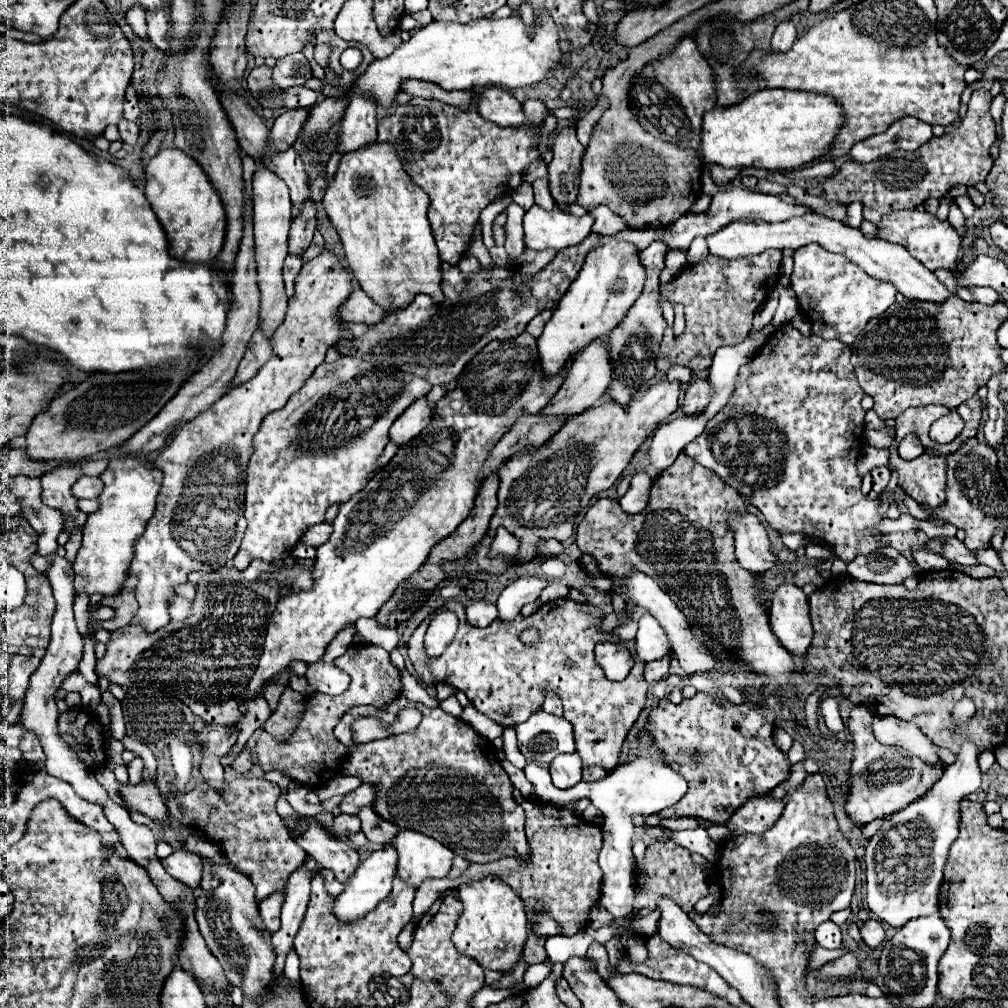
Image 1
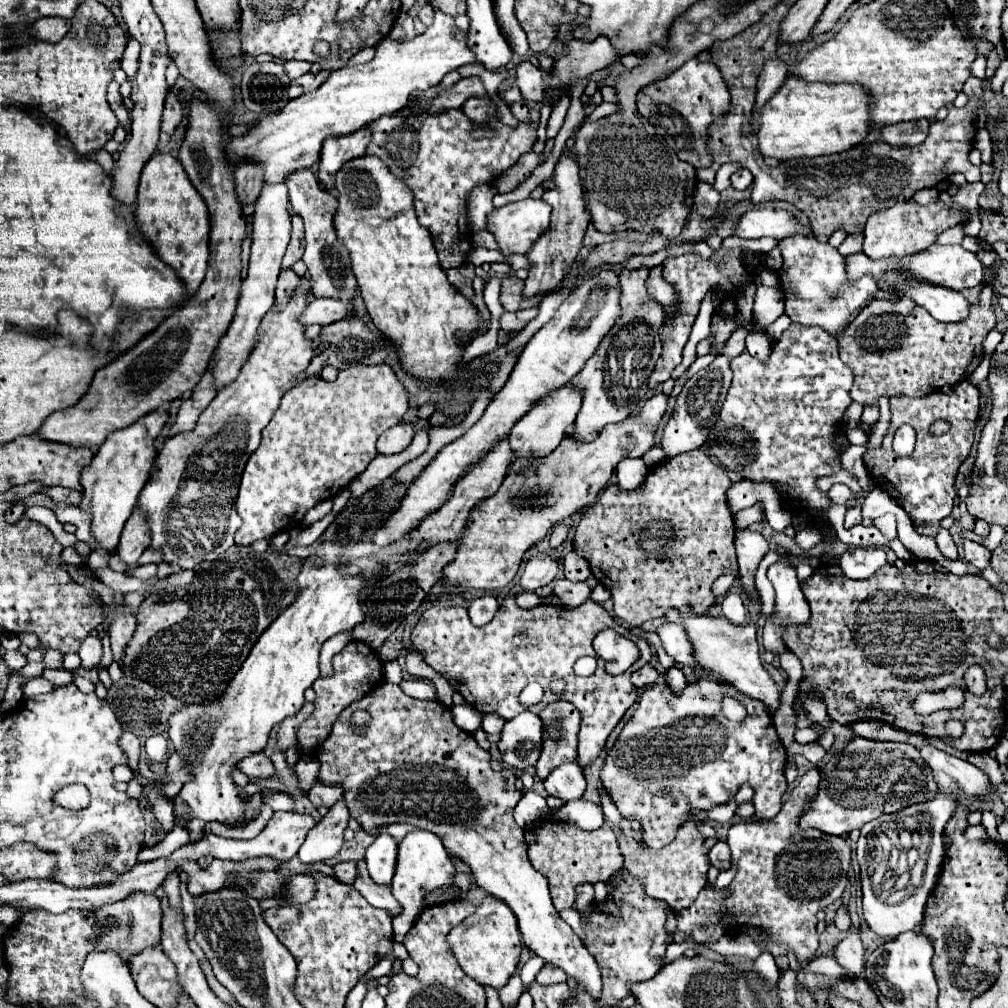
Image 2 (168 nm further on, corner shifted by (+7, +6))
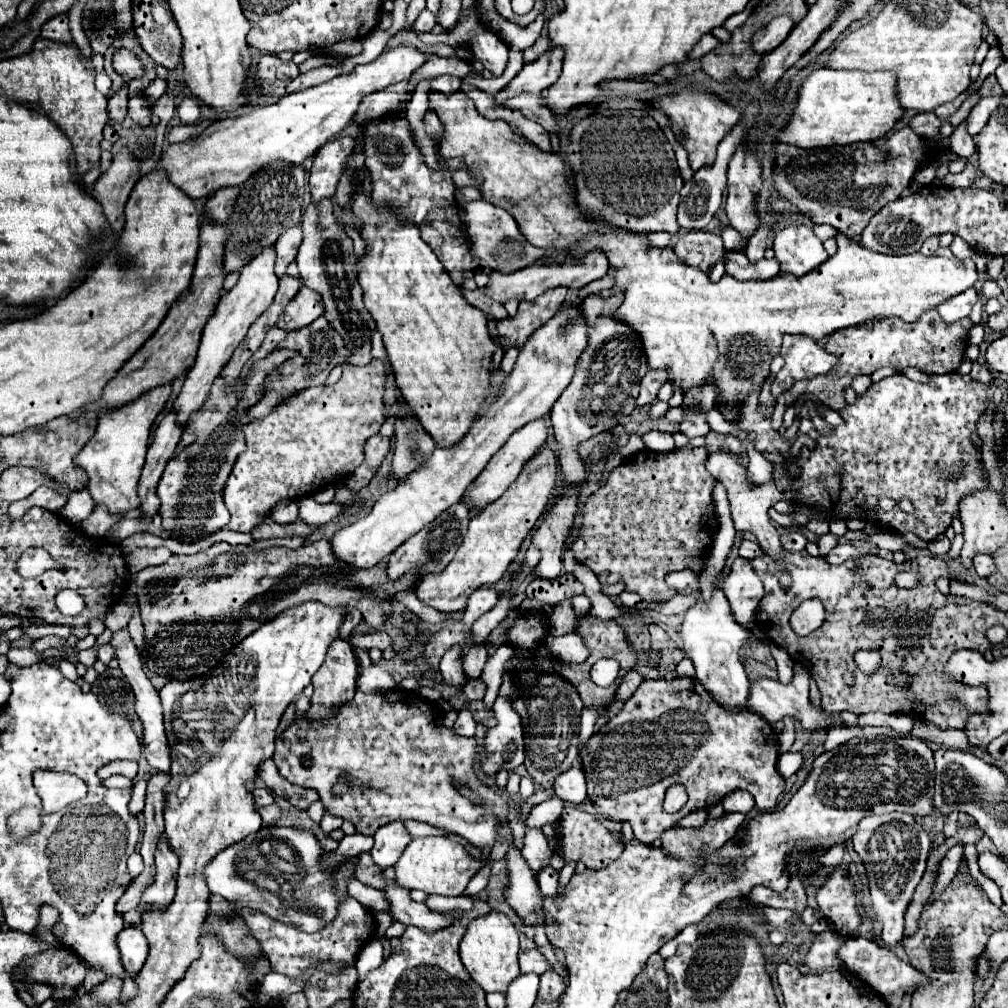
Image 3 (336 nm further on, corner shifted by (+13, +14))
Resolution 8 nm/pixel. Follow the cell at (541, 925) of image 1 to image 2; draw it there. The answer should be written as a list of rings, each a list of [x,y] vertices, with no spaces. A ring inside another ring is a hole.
[[[387,682],[341,712],[329,738],[319,748],[319,782],[339,784],[343,788],[351,818],[355,818],[371,836],[377,836],[375,828],[397,822],[409,822],[415,828],[441,836],[443,846],[471,866],[477,886],[507,902],[507,906],[517,916],[523,944],[545,962],[551,962],[553,966],[565,970],[577,980],[579,986],[587,988],[595,998],[599,998],[601,972],[597,968],[597,962],[583,946],[581,938],[557,914],[549,896],[547,880],[529,862],[525,830],[521,830],[513,820],[513,808],[521,798],[521,792],[515,790],[515,774],[511,770],[495,772],[489,762],[489,752],[481,750],[469,732],[455,726],[451,710],[447,706],[443,706],[441,702],[413,700],[403,694],[397,684]],[[355,710],[365,710],[371,714],[367,728],[351,728],[349,720]]]

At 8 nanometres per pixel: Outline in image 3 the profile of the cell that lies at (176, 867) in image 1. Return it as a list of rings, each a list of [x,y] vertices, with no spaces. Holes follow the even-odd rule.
[[[263,826],[259,832],[249,834],[211,858],[209,864],[205,864],[203,878],[211,894],[219,894],[237,906],[261,910],[305,932],[317,932],[335,918],[339,902],[331,872],[323,872],[317,866],[321,854],[323,850],[311,832]]]

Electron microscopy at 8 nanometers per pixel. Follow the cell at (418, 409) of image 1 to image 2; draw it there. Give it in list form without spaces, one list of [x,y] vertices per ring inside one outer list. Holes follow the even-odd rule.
[[[399,424],[391,430],[385,430],[379,440],[377,440],[377,452],[379,454],[397,454],[397,452],[403,452],[409,442],[413,440],[413,428],[411,424]]]

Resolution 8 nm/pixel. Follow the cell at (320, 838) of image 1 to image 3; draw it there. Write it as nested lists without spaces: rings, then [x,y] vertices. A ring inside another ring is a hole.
[[[387,868],[383,870],[385,876],[385,888],[383,894],[389,900],[389,914],[399,920],[401,924],[413,924],[419,926],[427,932],[433,930],[441,930],[445,926],[449,926],[453,922],[455,916],[459,916],[459,912],[431,912],[425,904],[413,902],[409,896],[409,890],[403,890],[395,884],[395,870]]]

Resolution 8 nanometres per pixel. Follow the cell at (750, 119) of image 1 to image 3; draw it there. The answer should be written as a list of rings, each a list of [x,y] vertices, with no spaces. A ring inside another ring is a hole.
[[[815,68],[803,80],[793,114],[779,130],[777,140],[799,148],[819,148],[883,138],[903,116],[903,108],[895,98],[895,82],[897,78],[891,72],[837,72]]]

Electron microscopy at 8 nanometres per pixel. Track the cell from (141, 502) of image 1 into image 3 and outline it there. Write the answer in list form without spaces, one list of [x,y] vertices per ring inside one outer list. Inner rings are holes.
[[[159,386],[119,410],[107,410],[105,414],[99,414],[95,436],[75,458],[75,464],[87,472],[87,490],[93,502],[99,506],[107,506],[111,514],[127,512],[139,506],[137,482],[145,464],[151,426],[157,414],[163,410],[169,394],[171,386]]]

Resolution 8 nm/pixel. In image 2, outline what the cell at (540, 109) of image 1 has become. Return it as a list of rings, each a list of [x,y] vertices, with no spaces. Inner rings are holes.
[[[403,108],[403,120],[401,112],[397,112],[393,116],[381,116],[369,124],[373,140],[367,146],[367,154],[381,158],[383,164],[413,192],[419,222],[431,232],[443,270],[463,266],[471,250],[471,230],[467,226],[469,192],[477,184],[495,182],[521,154],[531,152],[537,138],[537,110],[531,110],[531,120],[531,124],[519,122],[517,128],[491,120],[487,126],[495,130],[495,136],[489,140],[475,140],[471,136],[475,130],[473,122],[461,110],[447,110],[435,116]]]

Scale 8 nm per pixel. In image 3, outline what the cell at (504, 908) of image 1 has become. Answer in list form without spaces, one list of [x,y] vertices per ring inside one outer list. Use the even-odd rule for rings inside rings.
[[[491,910],[489,914],[475,918],[467,926],[465,936],[459,944],[463,966],[485,992],[505,992],[509,982],[521,974],[517,964],[517,952],[519,952],[517,930],[511,924],[511,920],[497,910]]]

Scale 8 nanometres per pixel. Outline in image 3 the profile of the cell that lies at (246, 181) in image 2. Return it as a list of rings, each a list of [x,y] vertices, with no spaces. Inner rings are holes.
[[[225,186],[217,190],[205,204],[205,214],[215,222],[227,222],[233,214],[233,206],[237,202],[241,188],[239,186]]]

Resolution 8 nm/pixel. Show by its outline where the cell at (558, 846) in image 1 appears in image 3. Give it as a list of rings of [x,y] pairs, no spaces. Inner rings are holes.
[[[565,804],[565,810],[563,810],[561,820],[559,820],[559,828],[561,828],[559,854],[561,854],[565,864],[583,862],[591,870],[601,870],[601,868],[609,866],[623,850],[623,840],[613,840],[609,830],[593,814],[587,814],[573,804]]]

